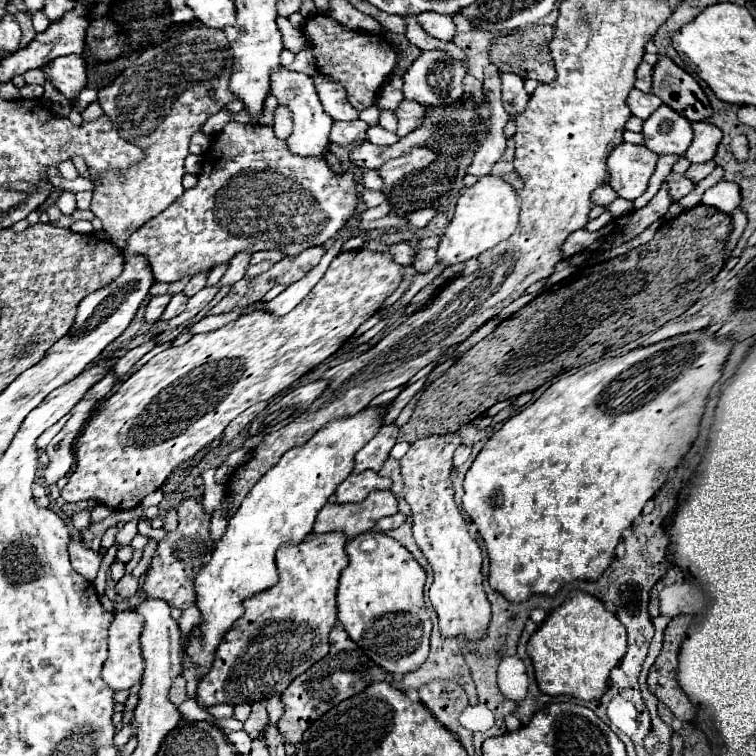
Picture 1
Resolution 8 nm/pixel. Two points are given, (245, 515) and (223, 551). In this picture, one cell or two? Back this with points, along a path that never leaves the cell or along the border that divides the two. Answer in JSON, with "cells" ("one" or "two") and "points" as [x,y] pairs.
{"cells":"one","points":[[240,536]]}

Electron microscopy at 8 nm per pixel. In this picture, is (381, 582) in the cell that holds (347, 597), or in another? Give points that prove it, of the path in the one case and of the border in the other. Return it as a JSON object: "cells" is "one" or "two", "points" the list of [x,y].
{"cells":"one","points":[[364,587]]}

